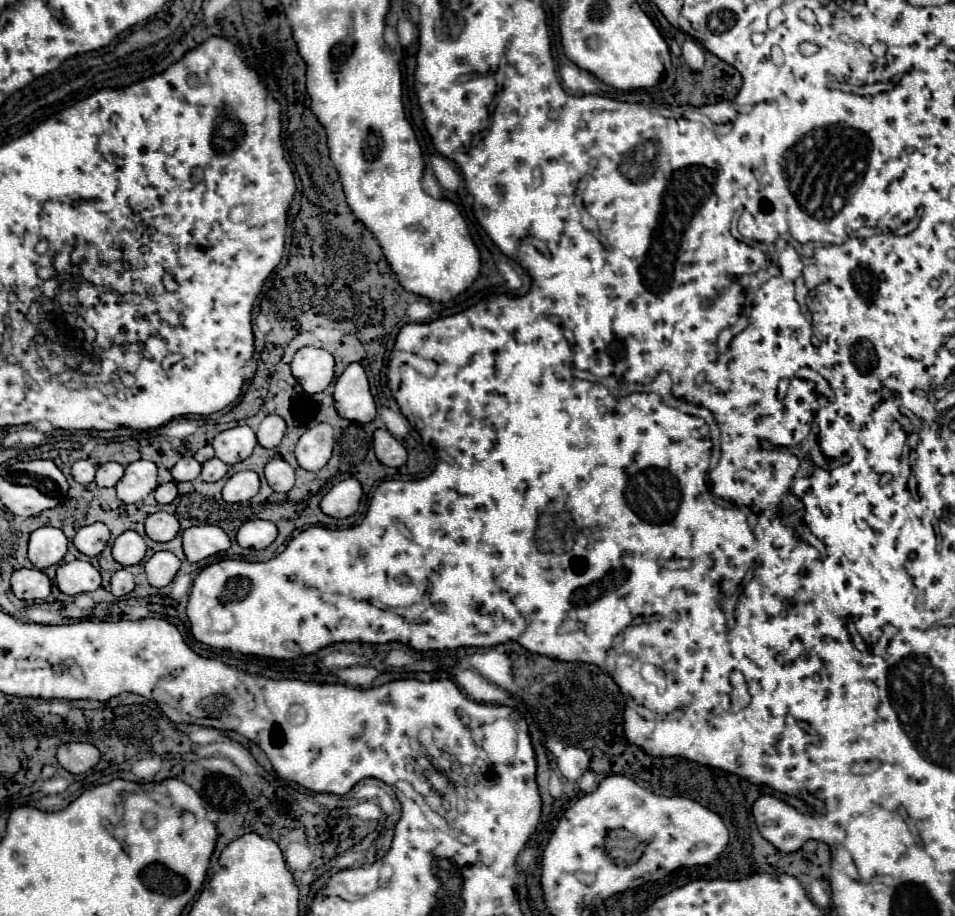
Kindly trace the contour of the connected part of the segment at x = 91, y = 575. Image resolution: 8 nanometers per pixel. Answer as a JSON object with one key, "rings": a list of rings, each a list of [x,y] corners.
{"rings":[[[88,561],[60,563],[56,571],[56,585],[66,595],[90,593],[100,587],[100,573]]]}

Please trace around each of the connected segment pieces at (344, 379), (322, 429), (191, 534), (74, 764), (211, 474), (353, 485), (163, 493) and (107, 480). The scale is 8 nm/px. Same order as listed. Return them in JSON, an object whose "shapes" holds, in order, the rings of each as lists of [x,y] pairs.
{"shapes":[[[[350,363],[334,385],[334,407],[342,419],[370,423],[376,417],[374,397],[360,363]]],[[[318,423],[316,427],[308,429],[296,443],[296,461],[306,471],[320,471],[334,447],[334,429],[328,423]]],[[[216,525],[184,529],[182,539],[184,539],[184,555],[192,563],[198,563],[230,547],[230,537],[226,535],[226,531],[222,531]]],[[[66,743],[58,747],[56,759],[70,773],[84,773],[100,761],[100,751],[90,743]]],[[[216,457],[202,463],[202,479],[204,481],[218,481],[226,475],[226,471],[228,471],[228,465]]],[[[344,479],[340,483],[336,483],[320,501],[320,509],[322,513],[336,517],[336,519],[344,519],[350,517],[362,499],[362,487],[356,479]]],[[[162,483],[156,487],[156,501],[160,505],[168,505],[174,501],[174,497],[178,495],[178,489],[176,489],[176,483]]],[[[104,463],[96,469],[96,485],[114,487],[122,475],[124,475],[124,467],[120,463]]]]}

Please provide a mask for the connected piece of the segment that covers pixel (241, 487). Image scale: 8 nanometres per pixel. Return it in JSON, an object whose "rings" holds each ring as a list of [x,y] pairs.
{"rings":[[[240,471],[232,475],[222,487],[222,499],[228,503],[240,503],[252,499],[260,489],[260,479],[254,471]]]}

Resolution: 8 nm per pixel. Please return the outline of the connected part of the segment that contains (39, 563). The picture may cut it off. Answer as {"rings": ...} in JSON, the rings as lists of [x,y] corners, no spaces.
{"rings":[[[40,527],[30,535],[28,541],[28,559],[36,569],[46,569],[56,565],[66,555],[66,535],[62,529]]]}

